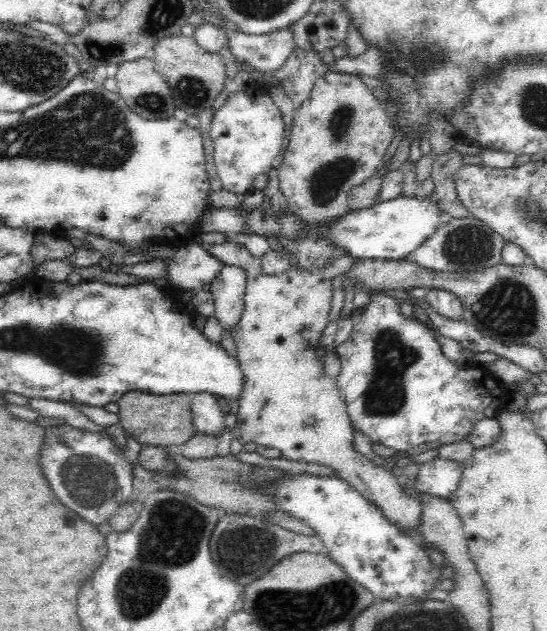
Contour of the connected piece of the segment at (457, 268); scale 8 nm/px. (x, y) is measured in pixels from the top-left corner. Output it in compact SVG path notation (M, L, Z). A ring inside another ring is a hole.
M469 216L467 218L455 218L446 221L435 234L429 238L417 250L415 250L415 262L421 268L433 272L453 272L455 274L469 274L493 268L503 264L502 250L507 241L484 222Z

